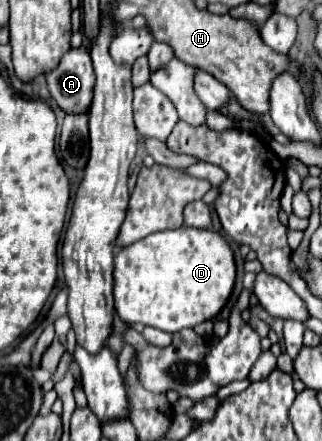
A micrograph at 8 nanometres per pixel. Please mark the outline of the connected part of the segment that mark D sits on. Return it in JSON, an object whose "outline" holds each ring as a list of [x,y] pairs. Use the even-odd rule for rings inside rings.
{"outline":[[[180,227],[148,235],[114,257],[114,299],[122,321],[142,323],[166,333],[214,319],[228,303],[236,283],[230,243],[212,229]]]}

